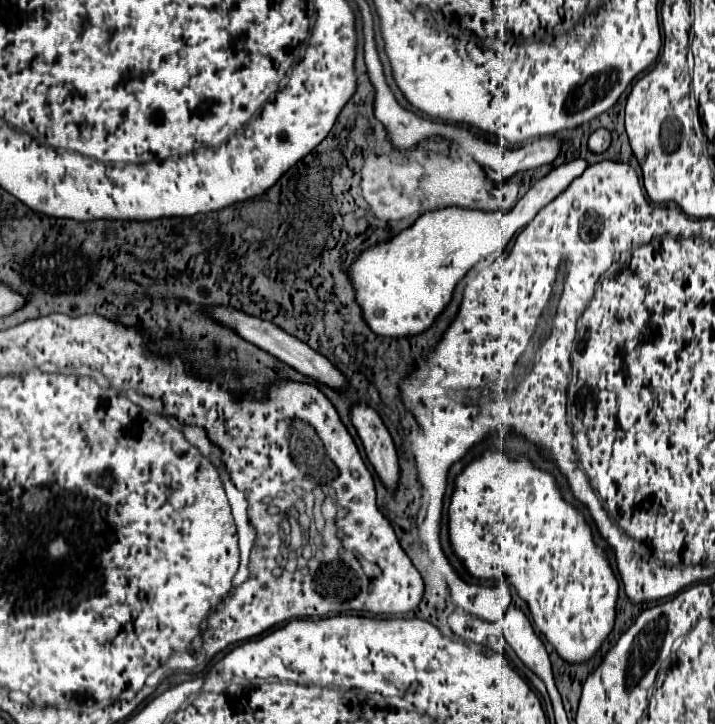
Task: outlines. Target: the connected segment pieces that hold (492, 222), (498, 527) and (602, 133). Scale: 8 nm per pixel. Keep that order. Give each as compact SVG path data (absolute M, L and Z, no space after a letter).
M583 159L551 169L511 211L485 213L457 207L429 211L393 239L363 249L349 265L347 275L355 289L355 301L363 311L365 323L377 335L385 337L409 337L431 327L433 319L451 301L459 279L481 257L501 251L519 229L523 229L549 201L567 189L567 185L585 169L587 163Z
M487 449L463 469L455 479L449 503L449 541L453 553L473 579L493 581L505 575L517 595L527 601L535 627L563 661L589 661L613 631L619 581L611 569L609 555L595 545L591 525L575 503L565 501L557 479L549 471L535 467L527 457L511 459L505 451Z
M597 129L589 141L587 141L587 147L591 153L603 153L611 143L611 133L607 129Z

